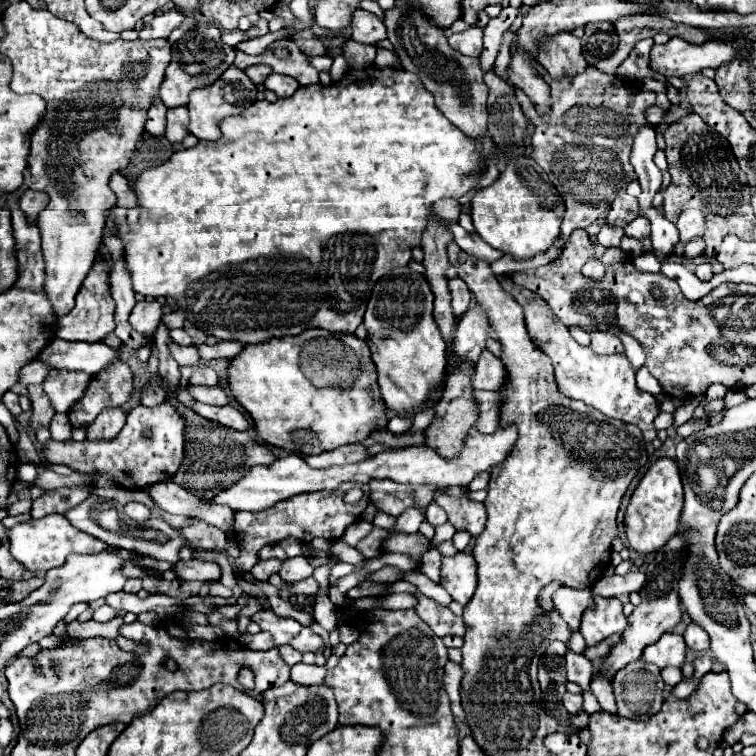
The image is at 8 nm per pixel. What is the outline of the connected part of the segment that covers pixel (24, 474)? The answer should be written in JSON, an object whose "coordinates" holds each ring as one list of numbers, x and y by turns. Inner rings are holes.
{"coordinates":[[22,462,19,463,21,464,17,466,16,478,22,478,20,479,21,481,30,483,33,480,33,478,37,476,35,467,27,463,22,463]]}

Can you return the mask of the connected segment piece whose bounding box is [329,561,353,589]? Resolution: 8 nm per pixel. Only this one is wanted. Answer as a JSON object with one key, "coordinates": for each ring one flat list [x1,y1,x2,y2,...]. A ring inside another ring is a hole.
{"coordinates":[[339,561,337,564,335,564,332,568,331,568,331,572,330,572,330,578,329,578,329,589,334,585,334,583,350,574,353,570,353,566,351,564]]}

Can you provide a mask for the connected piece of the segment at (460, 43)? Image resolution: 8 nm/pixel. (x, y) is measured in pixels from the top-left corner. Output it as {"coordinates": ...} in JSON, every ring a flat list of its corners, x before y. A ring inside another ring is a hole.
{"coordinates":[[472,26,464,32,452,34,450,38,450,46,458,52,462,52,464,56,480,56,482,54,482,28]]}

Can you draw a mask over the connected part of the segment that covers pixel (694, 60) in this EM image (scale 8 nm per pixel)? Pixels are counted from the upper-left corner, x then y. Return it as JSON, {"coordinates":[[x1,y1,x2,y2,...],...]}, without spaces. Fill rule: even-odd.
{"coordinates":[[678,36,668,44,654,44,650,52,650,66,664,76,686,76,702,72,704,68,718,68,728,64,732,56,740,52,740,40,708,40,704,44,692,44]]}

